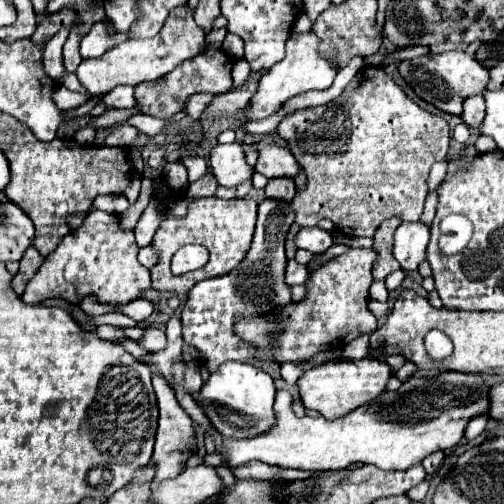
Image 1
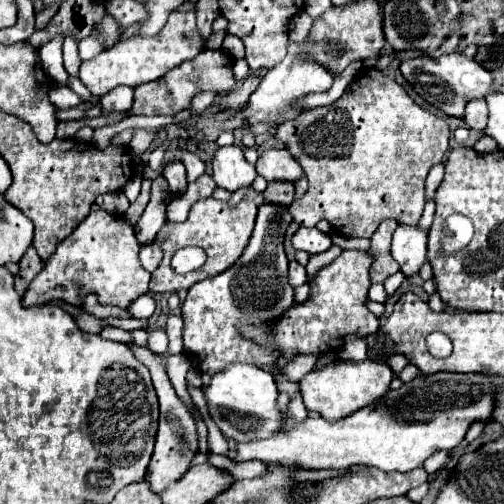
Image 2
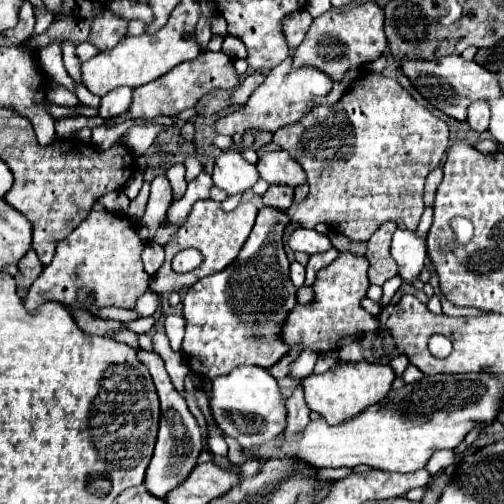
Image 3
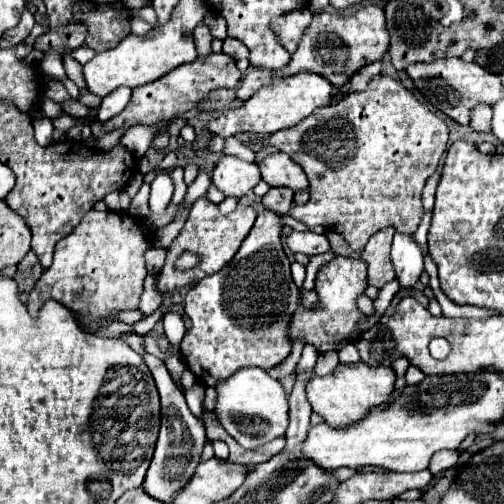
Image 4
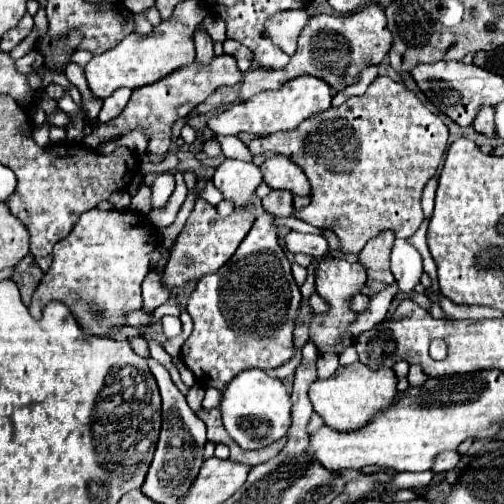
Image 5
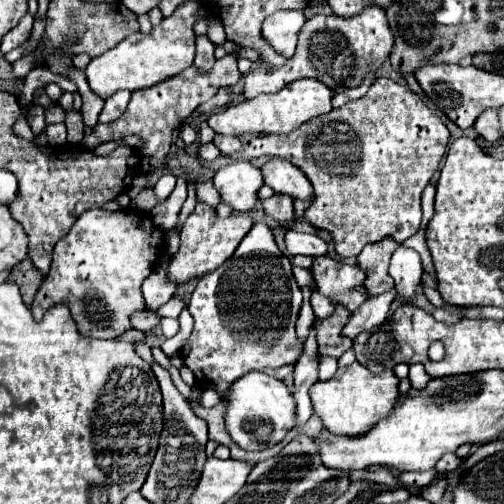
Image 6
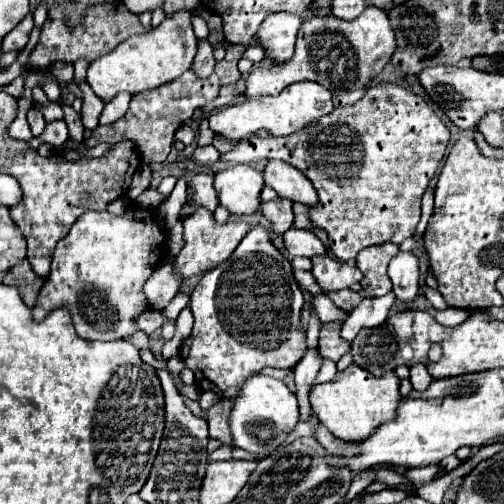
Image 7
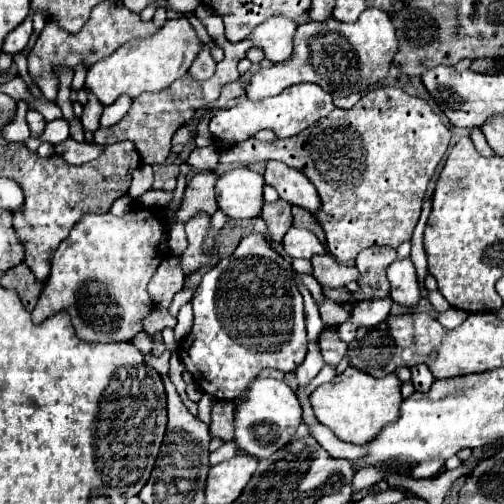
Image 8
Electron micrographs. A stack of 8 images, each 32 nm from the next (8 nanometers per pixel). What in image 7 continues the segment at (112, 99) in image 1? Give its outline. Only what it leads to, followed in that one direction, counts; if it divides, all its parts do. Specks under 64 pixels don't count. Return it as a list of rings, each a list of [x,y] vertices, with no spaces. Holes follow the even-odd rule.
[[[120,92],[120,94],[116,96],[116,100],[108,102],[108,104],[104,106],[102,116],[100,116],[100,124],[114,124],[116,120],[120,120],[120,118],[126,114],[126,110],[128,110],[130,98],[132,98],[132,96],[130,96],[128,92]]]

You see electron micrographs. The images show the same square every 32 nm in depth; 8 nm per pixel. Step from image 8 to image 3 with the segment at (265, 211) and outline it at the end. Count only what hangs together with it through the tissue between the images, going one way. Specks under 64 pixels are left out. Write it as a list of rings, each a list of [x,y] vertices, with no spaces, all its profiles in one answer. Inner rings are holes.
[[[270,186],[268,192],[262,196],[262,200],[264,200],[264,206],[286,212],[292,204],[292,196],[294,196],[294,188],[290,186]]]

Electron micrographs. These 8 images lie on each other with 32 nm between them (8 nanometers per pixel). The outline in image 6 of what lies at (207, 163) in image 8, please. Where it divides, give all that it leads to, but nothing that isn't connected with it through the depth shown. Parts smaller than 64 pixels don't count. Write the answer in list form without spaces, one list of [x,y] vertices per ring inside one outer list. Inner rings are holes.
[[[212,142],[198,148],[198,158],[200,158],[200,160],[208,160],[208,162],[210,162],[210,160],[216,160],[218,156],[220,156],[220,150],[218,150]]]

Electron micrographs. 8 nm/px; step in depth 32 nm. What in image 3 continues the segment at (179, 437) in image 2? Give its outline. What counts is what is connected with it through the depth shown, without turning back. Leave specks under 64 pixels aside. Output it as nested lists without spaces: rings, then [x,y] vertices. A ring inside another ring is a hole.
[[[138,350],[138,358],[142,364],[148,366],[150,374],[152,374],[152,380],[154,380],[158,396],[160,396],[160,410],[162,410],[156,450],[154,450],[152,462],[146,470],[144,486],[148,488],[148,492],[154,492],[158,498],[164,498],[164,496],[168,496],[168,492],[172,492],[172,488],[176,488],[176,484],[182,484],[190,476],[190,472],[196,466],[196,460],[202,452],[202,438],[204,436],[202,436],[202,430],[196,422],[196,418],[190,414],[186,400],[176,392],[174,384],[170,382],[170,376],[164,368],[162,358],[158,354],[146,352],[146,350]]]

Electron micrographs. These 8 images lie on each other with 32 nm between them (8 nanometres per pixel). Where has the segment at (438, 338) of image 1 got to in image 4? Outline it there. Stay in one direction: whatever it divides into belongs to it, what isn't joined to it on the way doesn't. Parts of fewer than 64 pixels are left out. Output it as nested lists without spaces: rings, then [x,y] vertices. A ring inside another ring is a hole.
[[[434,338],[434,340],[430,342],[430,354],[436,354],[436,356],[442,356],[442,358],[444,358],[444,354],[448,354],[448,352],[450,352],[448,340],[444,340],[444,338]]]

